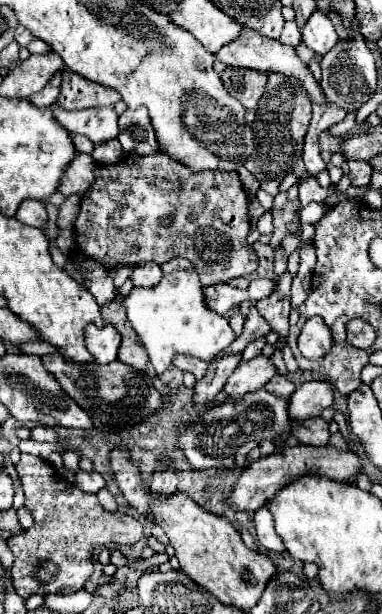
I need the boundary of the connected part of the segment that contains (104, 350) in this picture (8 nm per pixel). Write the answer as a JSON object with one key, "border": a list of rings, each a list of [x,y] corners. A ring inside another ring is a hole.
{"border":[[[94,323],[86,325],[86,347],[98,363],[110,363],[118,355],[120,333],[112,325],[96,327]]]}

